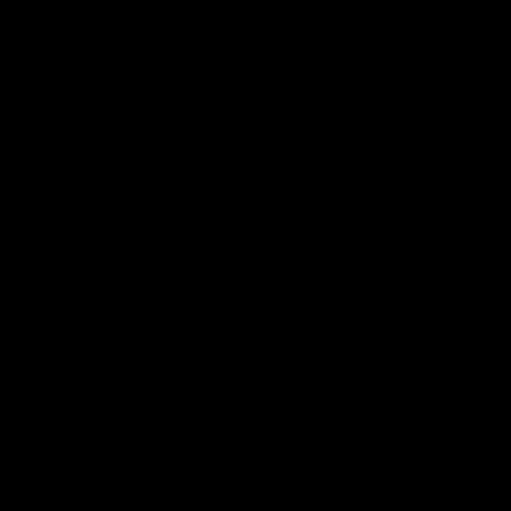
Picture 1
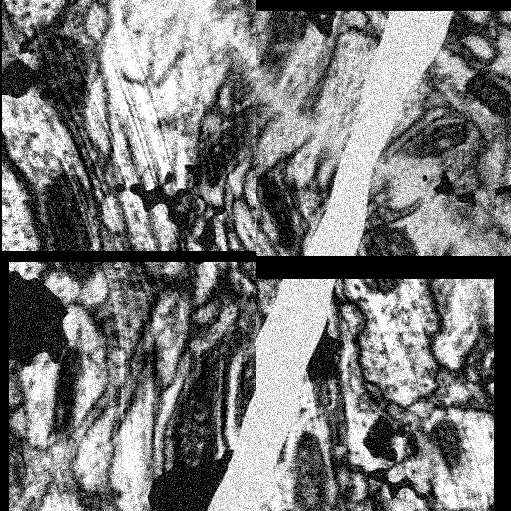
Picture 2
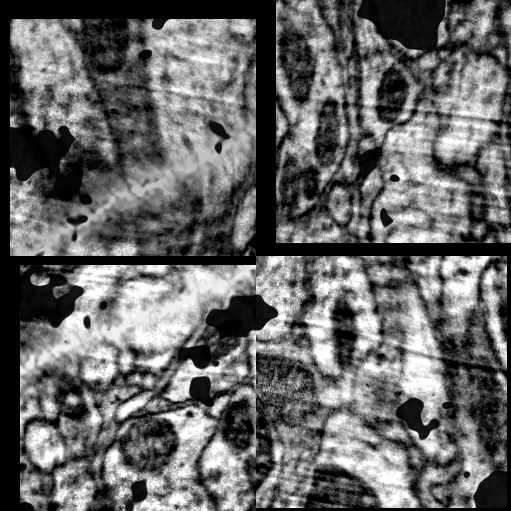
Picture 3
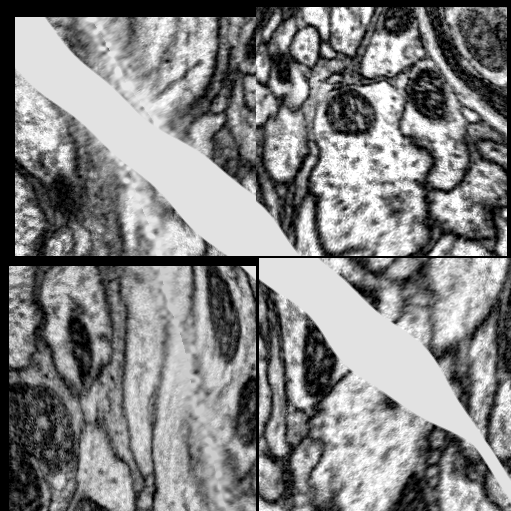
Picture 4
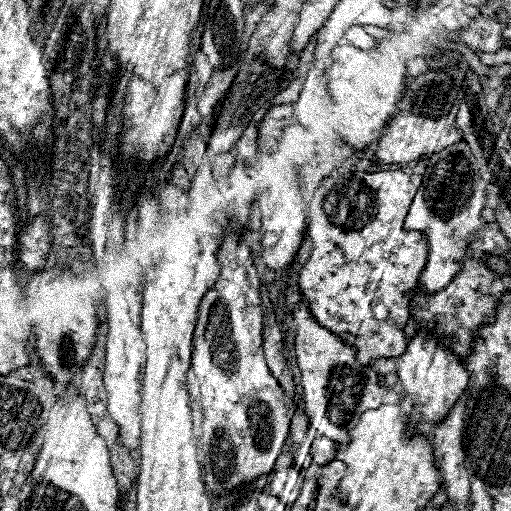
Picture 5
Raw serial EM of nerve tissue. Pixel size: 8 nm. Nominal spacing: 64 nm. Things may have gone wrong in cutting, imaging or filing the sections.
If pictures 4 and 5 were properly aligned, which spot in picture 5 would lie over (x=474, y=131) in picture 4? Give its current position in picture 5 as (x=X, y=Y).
(x=481, y=234)

